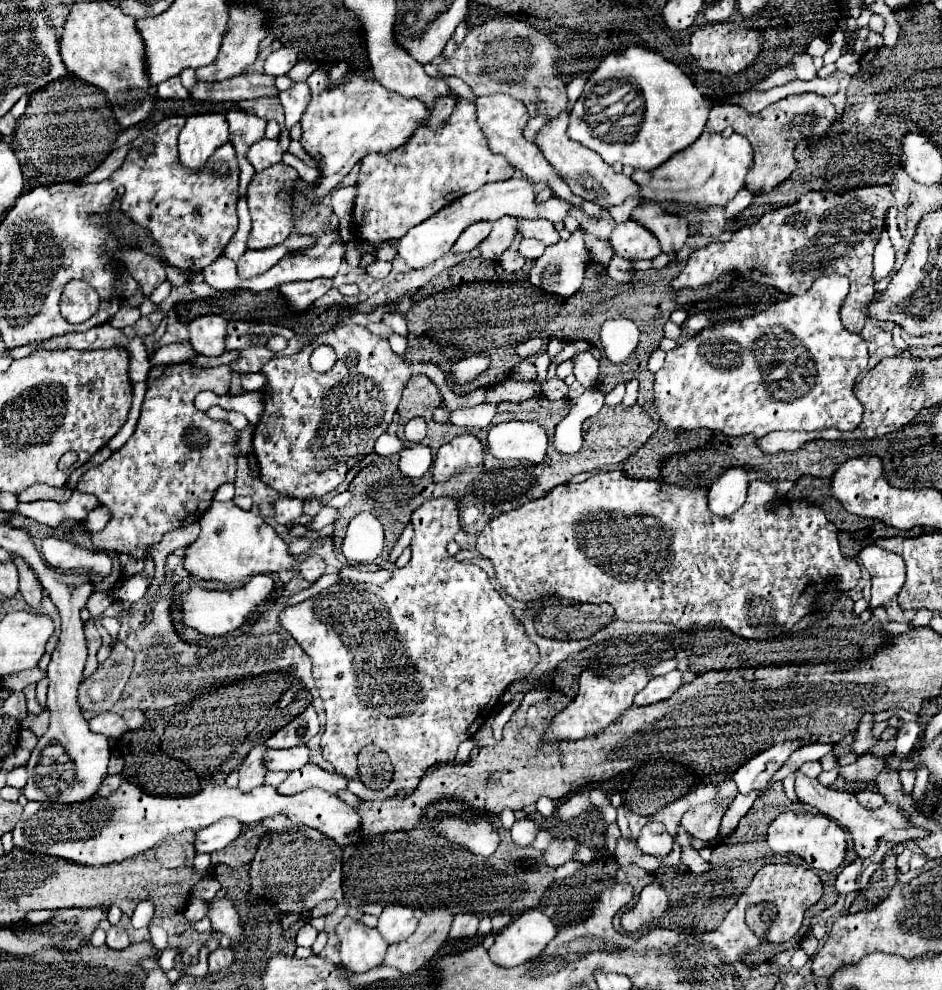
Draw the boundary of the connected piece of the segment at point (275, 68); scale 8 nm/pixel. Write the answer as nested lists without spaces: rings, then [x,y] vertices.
[[[281,47],[277,51],[271,51],[271,55],[265,59],[265,73],[273,77],[287,75],[297,61],[299,59],[295,47]]]

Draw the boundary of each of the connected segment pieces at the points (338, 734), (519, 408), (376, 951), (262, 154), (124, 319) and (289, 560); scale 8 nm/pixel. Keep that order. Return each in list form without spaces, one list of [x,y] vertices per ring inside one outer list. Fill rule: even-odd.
[[[441,497],[441,499],[433,499],[433,501],[425,501],[413,515],[411,515],[411,525],[413,525],[413,539],[411,539],[411,561],[403,567],[403,569],[395,569],[391,579],[383,585],[367,585],[367,583],[353,583],[353,581],[341,581],[335,587],[331,587],[325,593],[319,593],[299,605],[291,605],[285,607],[279,613],[279,625],[289,631],[293,635],[293,639],[303,647],[303,651],[311,657],[313,661],[313,679],[317,681],[317,689],[319,695],[323,699],[325,705],[325,713],[327,713],[327,725],[325,725],[325,733],[321,735],[321,749],[323,749],[323,757],[337,769],[339,775],[343,775],[349,781],[349,791],[355,793],[357,797],[361,797],[363,801],[383,801],[383,799],[391,799],[391,797],[407,797],[411,795],[419,781],[423,779],[423,775],[427,773],[427,767],[433,767],[435,763],[443,763],[443,761],[453,761],[455,759],[455,751],[457,745],[465,739],[469,739],[471,735],[475,735],[475,731],[487,721],[487,717],[491,715],[493,707],[499,703],[503,691],[519,679],[525,679],[533,667],[539,663],[539,651],[535,647],[533,641],[529,641],[523,623],[519,623],[513,615],[513,609],[503,601],[501,593],[493,587],[493,583],[489,581],[487,573],[483,573],[477,565],[471,563],[461,563],[455,557],[451,557],[447,553],[447,541],[451,541],[455,537],[455,533],[461,529],[459,527],[459,511],[453,499],[449,497]],[[365,745],[377,745],[381,747],[391,763],[393,763],[393,779],[389,783],[389,787],[385,789],[371,789],[367,787],[357,773],[357,753],[365,747]]]
[[[535,395],[521,403],[499,403],[493,424],[507,421],[535,421],[545,431],[553,433],[553,427],[565,419],[569,413],[569,403],[565,399],[549,401],[545,395]]]
[[[351,917],[341,921],[337,937],[341,943],[341,965],[347,965],[353,973],[365,973],[379,967],[389,947],[377,929],[369,929]]]
[[[265,139],[257,141],[255,145],[251,145],[251,149],[247,149],[247,161],[251,161],[255,171],[263,171],[275,163],[281,163],[283,157],[283,149],[279,147],[277,139]]]
[[[123,303],[123,309],[119,309],[111,319],[109,319],[109,323],[113,325],[113,327],[127,327],[127,325],[133,325],[135,321],[139,319],[139,309],[135,309],[135,307],[129,307],[127,303]]]
[[[213,501],[211,509],[201,517],[201,533],[193,545],[187,547],[183,567],[197,579],[215,579],[221,583],[243,581],[259,573],[277,573],[291,569],[295,557],[287,553],[287,543],[253,511],[243,511],[233,501]]]

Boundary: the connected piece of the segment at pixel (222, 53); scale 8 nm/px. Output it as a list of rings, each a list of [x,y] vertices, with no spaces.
[[[229,5],[229,23],[227,23],[227,35],[223,37],[223,45],[219,49],[219,57],[205,67],[197,69],[199,81],[223,81],[233,75],[243,73],[253,61],[257,59],[261,41],[269,35],[269,23],[273,21],[273,13],[267,9],[259,9],[255,5]]]

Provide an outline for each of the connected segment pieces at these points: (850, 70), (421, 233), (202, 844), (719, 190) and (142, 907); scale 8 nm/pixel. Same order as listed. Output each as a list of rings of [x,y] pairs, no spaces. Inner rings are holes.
[[[847,45],[846,54],[843,54],[838,59],[836,67],[838,71],[848,73],[851,76],[859,71],[859,57],[855,54],[851,46]]]
[[[525,177],[507,179],[501,183],[487,183],[481,189],[455,199],[451,205],[443,207],[441,211],[437,211],[435,215],[431,215],[417,227],[413,227],[403,239],[399,239],[395,243],[395,249],[397,249],[399,257],[403,257],[413,269],[421,269],[421,267],[431,265],[439,257],[443,257],[443,253],[447,253],[453,247],[457,237],[463,233],[463,229],[467,229],[475,221],[497,221],[505,215],[511,215],[517,219],[547,219],[551,223],[557,223],[557,221],[563,221],[571,209],[583,211],[589,219],[601,219],[603,211],[607,211],[601,205],[597,205],[595,201],[583,201],[581,205],[573,205],[559,197],[551,197],[543,203],[537,203],[535,185],[531,181],[527,181]]]
[[[223,819],[217,821],[215,825],[209,825],[207,829],[199,831],[195,835],[193,847],[197,853],[213,853],[219,851],[223,847],[227,847],[229,843],[233,843],[233,839],[241,833],[241,823],[235,819]]]
[[[703,131],[701,137],[687,149],[675,153],[671,161],[659,165],[651,173],[633,171],[631,179],[639,185],[645,201],[677,201],[687,205],[719,205],[731,201],[745,187],[745,175],[753,163],[753,149],[743,135],[723,137],[713,131]]]
[[[145,901],[135,907],[135,911],[131,915],[131,925],[135,929],[141,929],[141,927],[147,927],[151,923],[151,919],[153,919],[153,905],[149,901]]]

